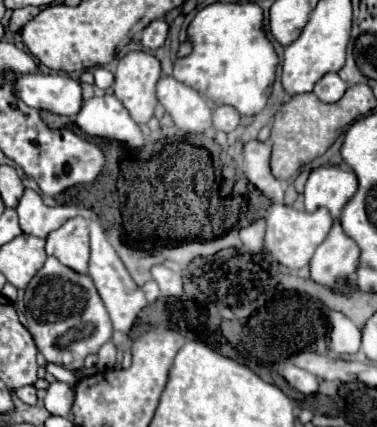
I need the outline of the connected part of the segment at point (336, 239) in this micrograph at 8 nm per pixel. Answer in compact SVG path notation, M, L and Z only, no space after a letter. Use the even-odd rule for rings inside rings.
M336 222L310 262L310 278L336 294L352 296L358 292L358 286L354 286L348 276L356 272L358 256L360 250L356 242L348 238ZM340 280L344 280L346 286L340 286Z

